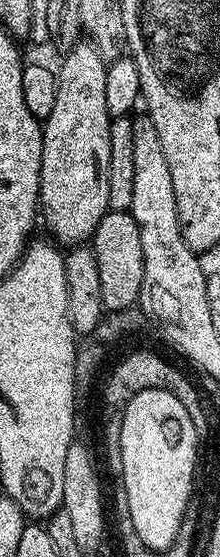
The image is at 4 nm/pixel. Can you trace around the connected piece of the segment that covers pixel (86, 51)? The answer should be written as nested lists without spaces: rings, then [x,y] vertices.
[[[80,40],[72,50],[66,51],[62,58],[63,63],[57,66],[57,104],[53,104],[53,112],[49,112],[49,116],[42,123],[39,204],[42,221],[44,218],[51,229],[50,237],[64,247],[74,248],[86,243],[94,235],[97,224],[107,215],[109,209],[109,132],[113,119],[105,104],[108,63],[99,54],[94,43]]]

